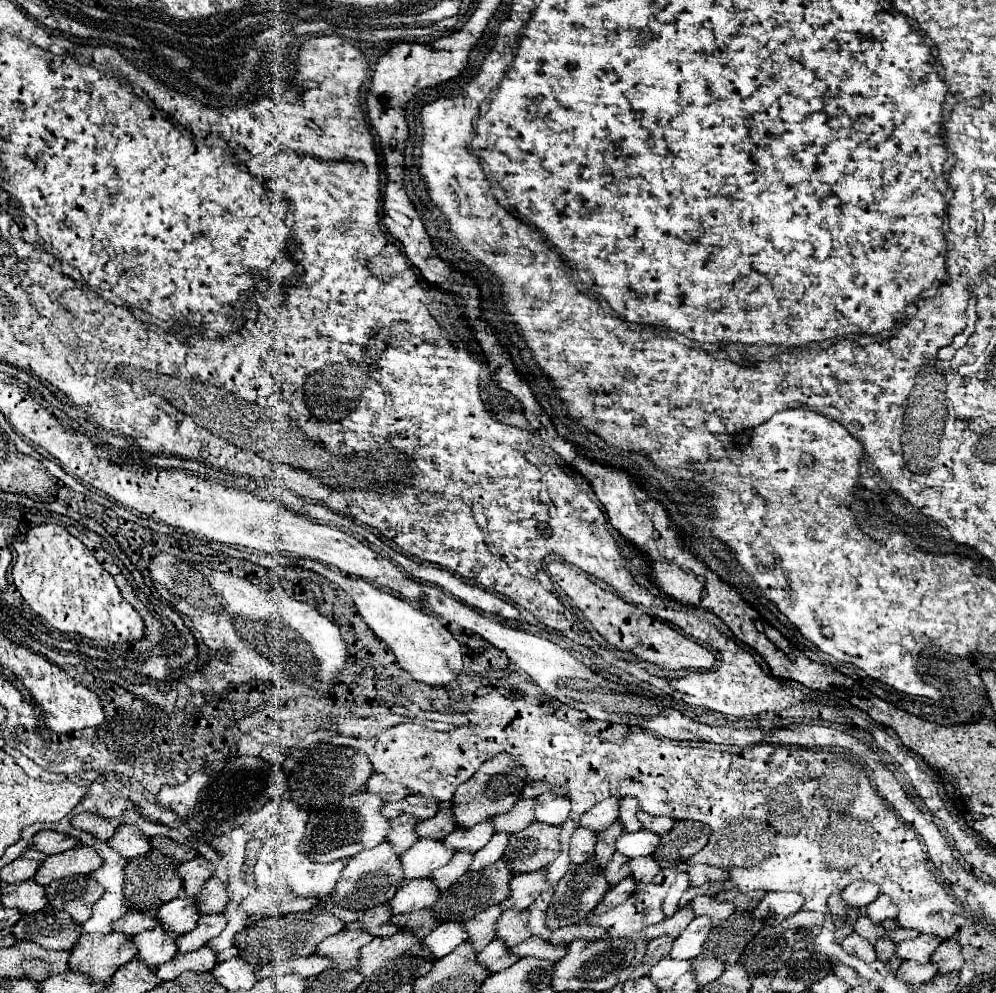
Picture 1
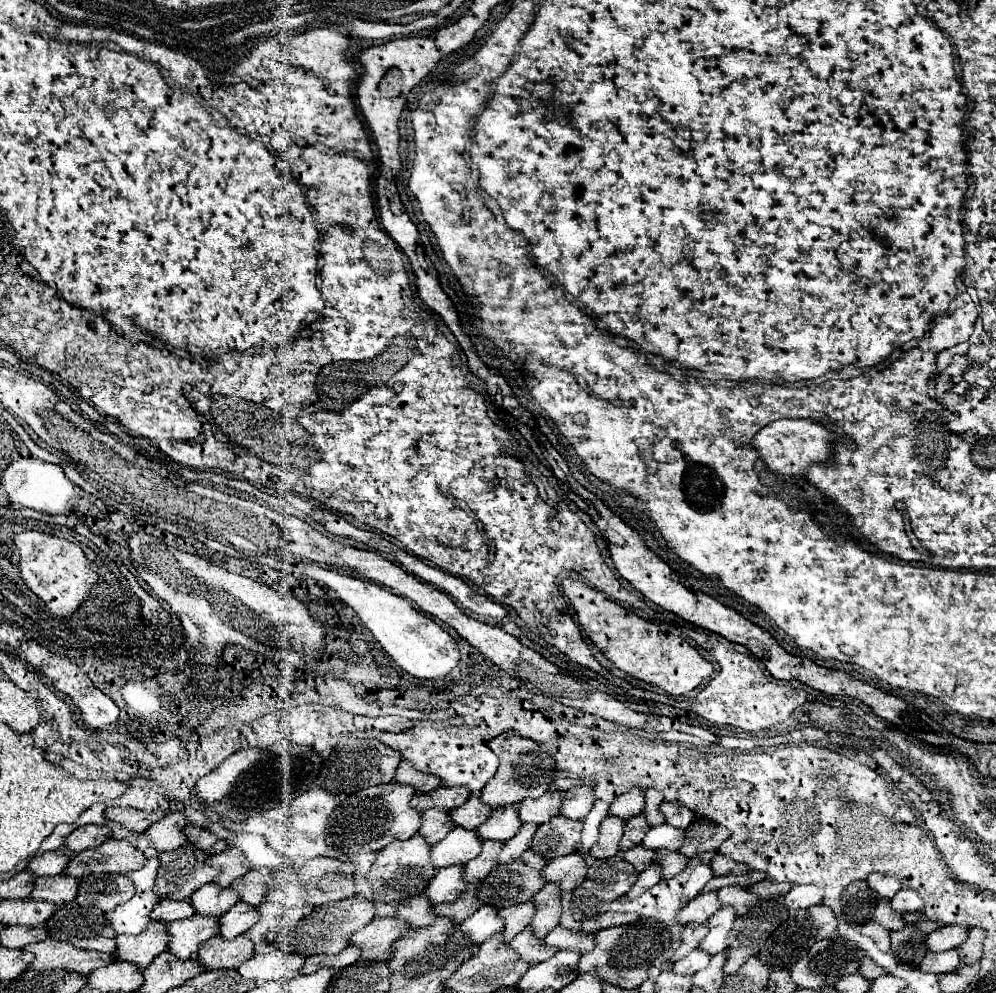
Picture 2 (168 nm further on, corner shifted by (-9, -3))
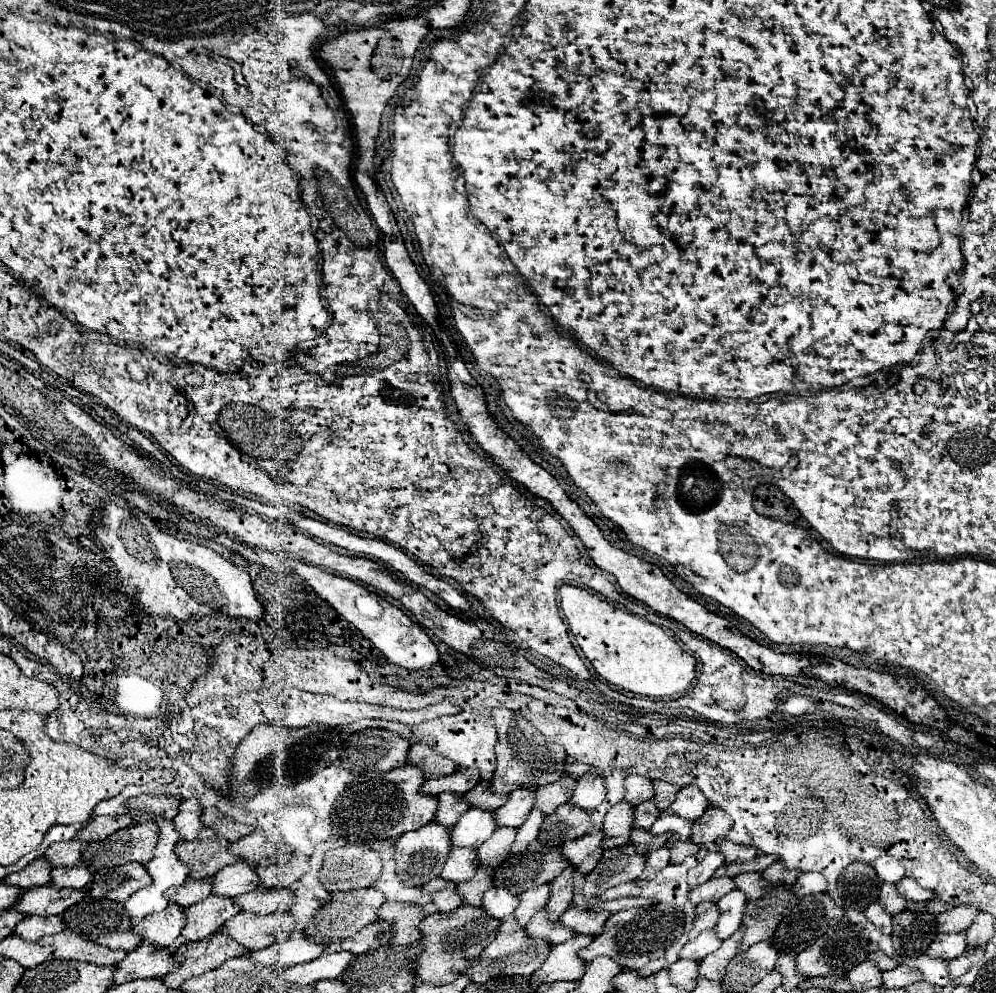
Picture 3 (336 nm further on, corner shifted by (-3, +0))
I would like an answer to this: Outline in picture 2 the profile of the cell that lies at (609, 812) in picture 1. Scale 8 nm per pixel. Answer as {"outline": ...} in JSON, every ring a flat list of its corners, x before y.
{"outline":[[633,788,633,790,615,798,615,802,611,804,609,814,617,816,621,820,629,820,629,818,637,816,643,808,645,808,645,790]]}

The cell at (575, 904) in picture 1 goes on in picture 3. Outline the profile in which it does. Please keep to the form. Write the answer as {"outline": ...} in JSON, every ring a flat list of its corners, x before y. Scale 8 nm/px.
{"outline":[[631,843,617,849,607,849,603,851,597,867,585,877,583,895,585,899,595,899,609,887,635,881,637,877,641,877,643,869,645,857,641,857]]}

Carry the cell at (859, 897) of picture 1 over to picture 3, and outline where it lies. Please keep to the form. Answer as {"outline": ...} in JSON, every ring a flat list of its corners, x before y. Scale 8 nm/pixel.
{"outline":[[879,857,875,863,873,863,873,869,877,871,877,875,885,881,885,883,897,883,897,881,901,881,903,879,903,875,905,875,905,869,903,869,903,865,897,861,897,859,893,859,893,857]]}

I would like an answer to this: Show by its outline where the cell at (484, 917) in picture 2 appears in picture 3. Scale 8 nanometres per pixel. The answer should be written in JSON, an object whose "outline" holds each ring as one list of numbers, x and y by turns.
{"outline":[[493,887,489,889,485,895,483,895,483,903,481,903,481,909,485,911,487,917,493,917,493,919,505,919,509,917,515,909,517,909,517,897,511,895,507,889,501,889,501,887]]}

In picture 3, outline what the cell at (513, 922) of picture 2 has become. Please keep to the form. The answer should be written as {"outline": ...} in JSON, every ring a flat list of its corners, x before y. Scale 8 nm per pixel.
{"outline":[[541,885,541,887,535,887,535,889,529,889,525,891,521,897,519,897,519,907,515,909,515,919,521,927,525,927,529,923,529,919,545,907,549,899,549,885]]}

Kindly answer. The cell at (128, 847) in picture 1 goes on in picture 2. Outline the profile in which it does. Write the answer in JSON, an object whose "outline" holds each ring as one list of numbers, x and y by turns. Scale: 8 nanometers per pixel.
{"outline":[[171,812,165,816,165,820,159,820,157,824,153,824,145,834,149,836,149,840,153,840,153,846,157,850,167,852,187,842,187,836,185,836,187,824,189,824,189,818,183,812]]}

